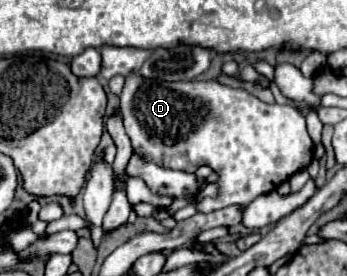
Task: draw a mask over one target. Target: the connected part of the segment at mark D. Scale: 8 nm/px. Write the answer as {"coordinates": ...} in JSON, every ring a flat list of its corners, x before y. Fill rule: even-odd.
{"coordinates":[[130,74,126,76,126,84,124,84,124,90,122,90,122,96,120,96,120,110,122,110,122,120,124,120,124,126,126,126,126,134,132,142,132,150,138,150,138,154,142,154,142,158,150,158,150,162,158,162,158,166,166,166,170,170,186,170,188,174,194,174,200,166,210,166,212,172,218,174,218,194,214,198,206,196,202,198,200,202,196,202,196,210,198,212,214,212,214,210,222,210,226,206,240,206,240,208,246,208,254,198,262,196,262,194,268,194,272,190,276,190,282,182,286,182,292,174,308,168,308,164,312,162,312,152,314,152,314,144,308,136,308,130,306,130,306,120,302,114,298,114,292,106,288,104,266,104,262,102,260,98,256,98,254,94,250,94,248,90,244,88,232,88,232,86,226,86,226,84,220,84,218,80,194,80,194,82,158,82,158,80,146,80,142,78,140,74]]}

